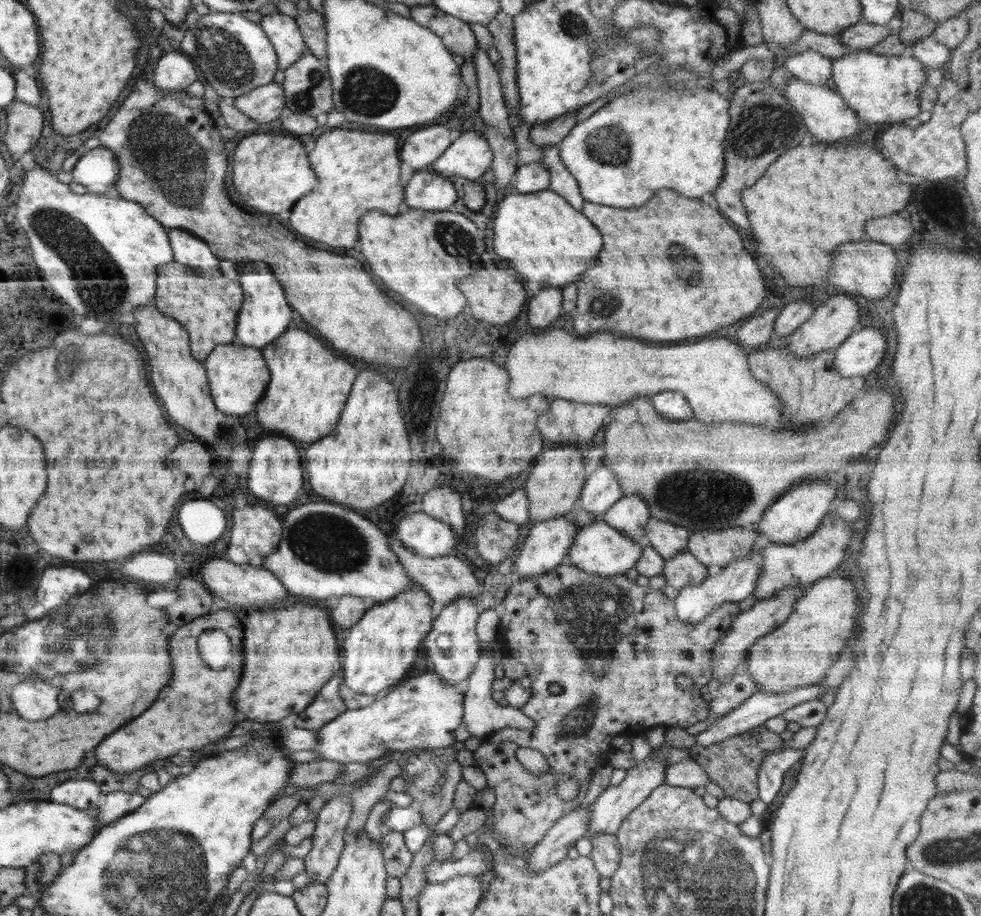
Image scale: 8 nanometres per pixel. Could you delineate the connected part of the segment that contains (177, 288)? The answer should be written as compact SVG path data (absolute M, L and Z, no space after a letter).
M178 262L164 264L158 269L158 290L156 290L156 308L166 314L172 316L174 320L178 320L186 333L189 335L191 355L201 362L206 360L206 357L220 344L228 344L236 341L236 318L238 312L242 308L244 302L244 292L240 288L240 284L236 280L228 280L224 275L220 274L220 278L216 275L205 275L198 273Z

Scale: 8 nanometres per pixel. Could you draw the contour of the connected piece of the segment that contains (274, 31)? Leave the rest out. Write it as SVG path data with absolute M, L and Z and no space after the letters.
M280 12L264 15L259 25L277 52L278 70L286 70L307 53L302 31L291 16Z

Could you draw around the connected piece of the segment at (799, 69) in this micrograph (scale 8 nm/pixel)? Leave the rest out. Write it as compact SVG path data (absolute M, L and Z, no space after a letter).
M808 50L788 58L782 65L786 68L785 74L826 87L831 78L832 64L833 62L820 52Z

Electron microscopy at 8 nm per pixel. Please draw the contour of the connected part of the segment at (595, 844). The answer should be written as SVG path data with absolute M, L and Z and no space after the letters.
M596 834L590 836L592 850L590 859L594 861L594 867L598 869L601 877L611 878L620 865L621 846L615 834Z

